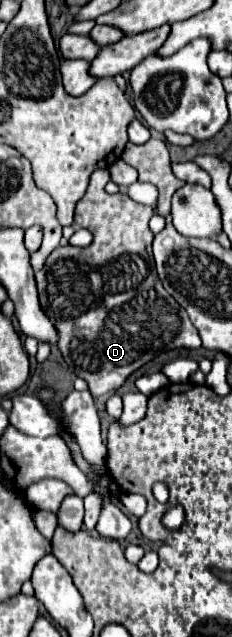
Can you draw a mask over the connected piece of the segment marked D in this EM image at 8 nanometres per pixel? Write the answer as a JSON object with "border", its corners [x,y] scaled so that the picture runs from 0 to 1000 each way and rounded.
{"border":[[[638,220],[629,226],[586,228],[547,223],[522,248],[595,268],[595,284],[642,286],[681,295],[681,317],[664,323],[621,323],[569,317],[534,305],[466,305],[453,300],[457,289],[474,284],[474,272],[461,264],[414,265],[388,276],[388,292],[371,305],[328,320],[328,352],[379,358],[405,370],[397,383],[371,389],[336,386],[250,386],[224,392],[224,399],[198,405],[190,418],[155,427],[155,449],[172,465],[172,480],[190,493],[233,505],[233,515],[250,518],[250,549],[267,553],[267,562],[302,562],[310,578],[328,578],[328,590],[362,593],[379,600],[379,609],[405,625],[431,625],[448,615],[491,615],[509,603],[534,603],[534,597],[647,568],[690,553],[741,549],[741,546],[862,546],[862,527],[828,505],[810,502],[810,493],[776,477],[698,452],[698,443],[681,440],[664,427],[664,405],[647,396],[655,383],[655,364],[638,358],[638,345],[664,336],[724,339],[733,336],[733,308],[784,292],[776,283],[733,270],[733,248],[716,226],[698,220]]]}

